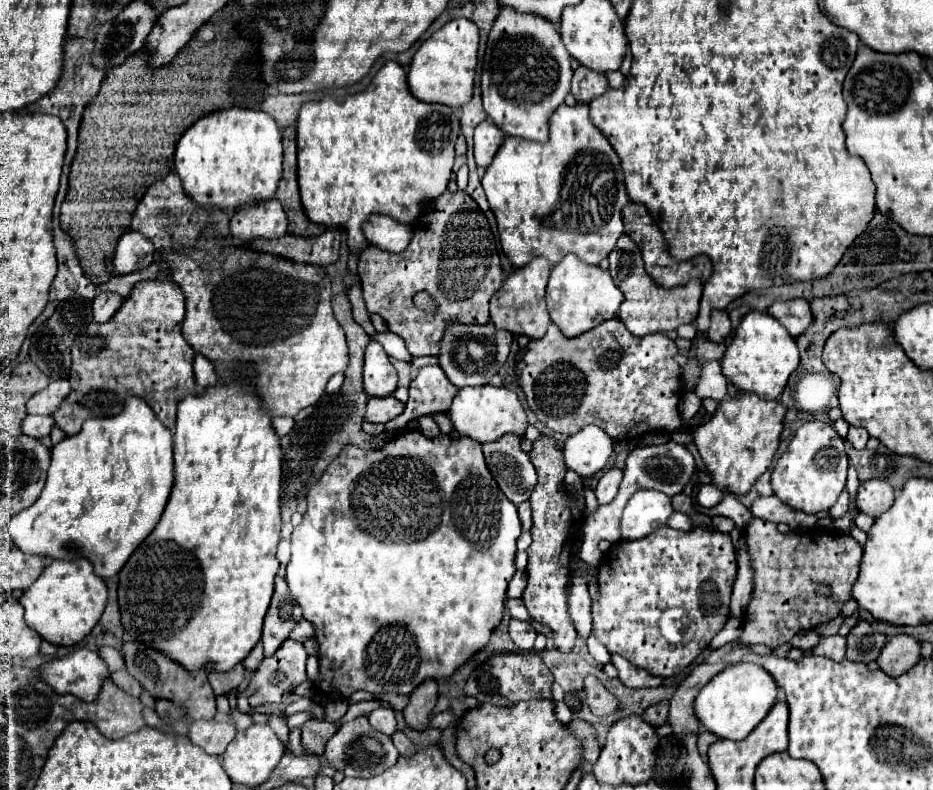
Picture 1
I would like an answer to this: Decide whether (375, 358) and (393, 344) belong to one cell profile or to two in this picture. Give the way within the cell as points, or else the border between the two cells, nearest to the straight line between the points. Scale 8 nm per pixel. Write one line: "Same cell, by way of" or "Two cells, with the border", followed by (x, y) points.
Two cells, with the border (371, 339), (380, 342), (380, 344), (382, 344), (382, 346), (384, 347), (386, 354), (388, 354), (389, 357), (391, 357)

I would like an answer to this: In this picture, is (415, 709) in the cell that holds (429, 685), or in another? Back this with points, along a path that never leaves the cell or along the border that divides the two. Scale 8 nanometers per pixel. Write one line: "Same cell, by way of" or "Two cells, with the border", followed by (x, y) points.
Same cell, by way of (419, 697)

